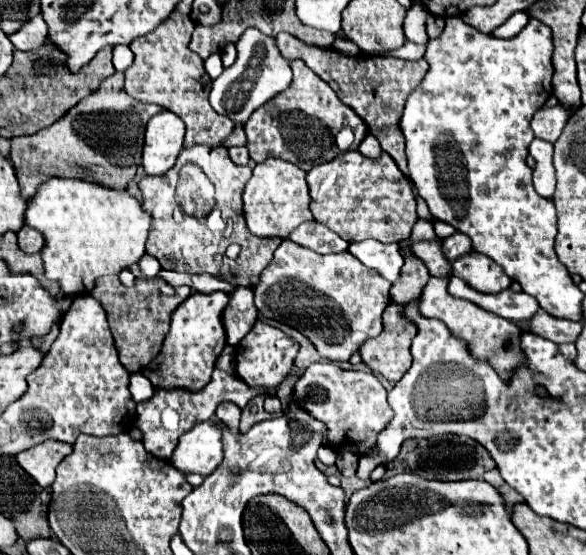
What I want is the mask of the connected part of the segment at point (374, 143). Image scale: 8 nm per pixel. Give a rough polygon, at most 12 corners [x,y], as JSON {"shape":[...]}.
{"shape":[[371,133],[361,141],[359,151],[365,157],[379,157],[383,153]]}

